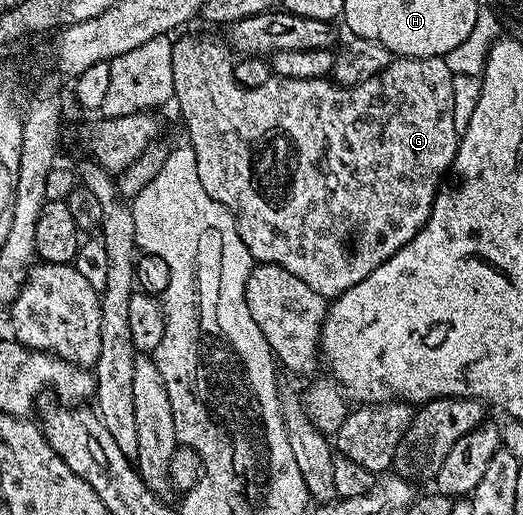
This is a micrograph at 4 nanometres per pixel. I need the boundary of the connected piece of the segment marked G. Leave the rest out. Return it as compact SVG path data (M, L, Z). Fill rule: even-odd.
M186 36L183 40L175 39L171 43L173 99L178 100L182 120L186 123L186 132L190 135L188 147L196 154L196 170L200 184L210 198L220 202L234 215L236 230L240 234L244 246L248 246L250 255L257 261L246 283L248 311L252 314L256 326L260 326L260 334L264 334L277 363L281 367L283 364L288 371L295 372L298 376L306 376L317 366L318 360L320 364L320 341L322 324L326 321L327 298L344 294L344 290L356 286L356 282L364 282L364 278L368 278L368 274L372 274L372 270L376 270L376 266L388 262L388 258L392 258L392 254L396 254L396 250L400 250L406 245L426 225L431 216L431 208L440 191L440 180L453 167L455 155L458 152L460 133L456 130L453 121L452 82L454 73L448 70L443 57L416 58L411 56L391 59L390 65L373 83L364 82L351 88L343 88L326 78L287 80L284 86L278 86L282 88L274 88L275 86L242 88L234 77L235 57L223 41L222 44L218 40L209 40L206 36Z

